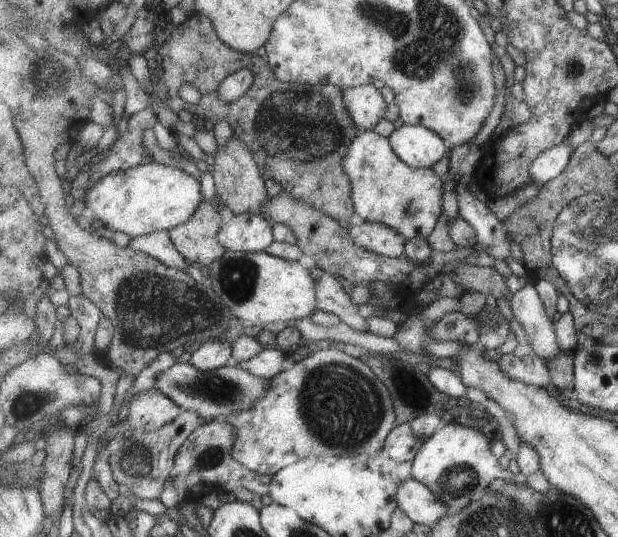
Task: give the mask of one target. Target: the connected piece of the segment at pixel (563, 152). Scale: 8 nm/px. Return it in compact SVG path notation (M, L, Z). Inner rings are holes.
M565 139L561 144L540 154L530 168L533 183L544 185L563 174L563 170L567 168L575 149L573 144Z

